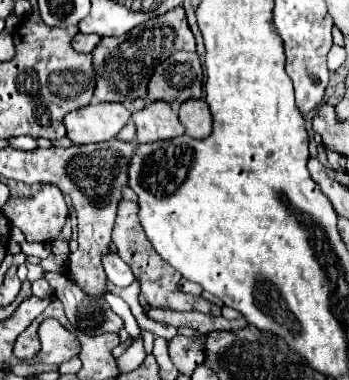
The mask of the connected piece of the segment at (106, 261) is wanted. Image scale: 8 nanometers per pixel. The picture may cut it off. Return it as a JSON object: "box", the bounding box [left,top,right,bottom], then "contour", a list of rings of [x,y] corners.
{"box":[101,253,135,285],"contour":[[[103,253],[101,261],[103,261],[103,269],[105,269],[109,281],[113,281],[117,285],[131,285],[133,283],[135,277],[133,277],[131,269],[125,265],[125,261],[119,255]]]}

